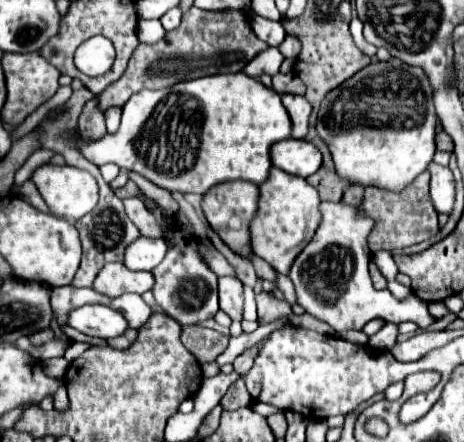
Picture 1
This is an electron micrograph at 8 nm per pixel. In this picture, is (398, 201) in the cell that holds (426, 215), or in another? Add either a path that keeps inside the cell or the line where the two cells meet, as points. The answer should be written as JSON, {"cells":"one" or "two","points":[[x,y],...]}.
{"cells":"one","points":[[407,217]]}

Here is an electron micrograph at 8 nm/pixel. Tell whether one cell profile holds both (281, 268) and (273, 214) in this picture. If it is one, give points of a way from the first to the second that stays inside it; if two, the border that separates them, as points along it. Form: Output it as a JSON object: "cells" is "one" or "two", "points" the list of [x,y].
{"cells":"one","points":[[281,249]]}

